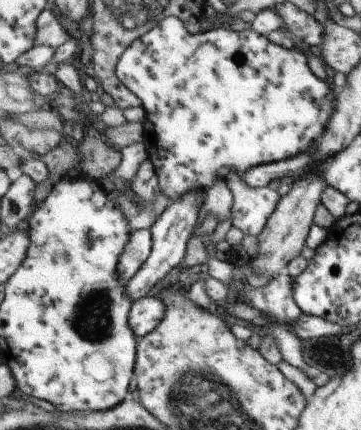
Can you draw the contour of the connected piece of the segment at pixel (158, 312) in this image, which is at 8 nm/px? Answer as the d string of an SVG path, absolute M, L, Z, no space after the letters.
M158 293L132 302L129 323L140 339L155 331L161 321L165 319L165 315L167 315L167 305L161 299L161 293Z

